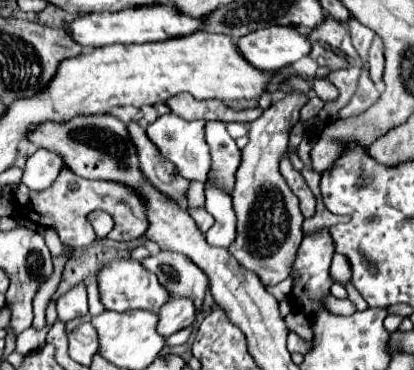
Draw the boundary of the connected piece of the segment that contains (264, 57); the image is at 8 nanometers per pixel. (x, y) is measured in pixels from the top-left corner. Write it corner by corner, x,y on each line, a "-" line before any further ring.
273,25
241,37
237,47
245,59
253,63
253,67
263,67
263,71
277,71
293,65
301,57
307,57
311,51
311,41
297,27

